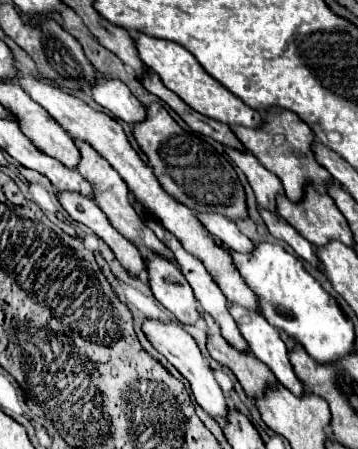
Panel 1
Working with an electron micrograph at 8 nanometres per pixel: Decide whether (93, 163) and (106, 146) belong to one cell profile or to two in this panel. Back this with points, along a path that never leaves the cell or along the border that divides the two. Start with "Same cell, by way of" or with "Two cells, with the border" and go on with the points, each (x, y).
Two cells, with the border (74, 139), (90, 144), (94, 151), (97, 151), (105, 158), (119, 173), (119, 176), (123, 178), (133, 198)

